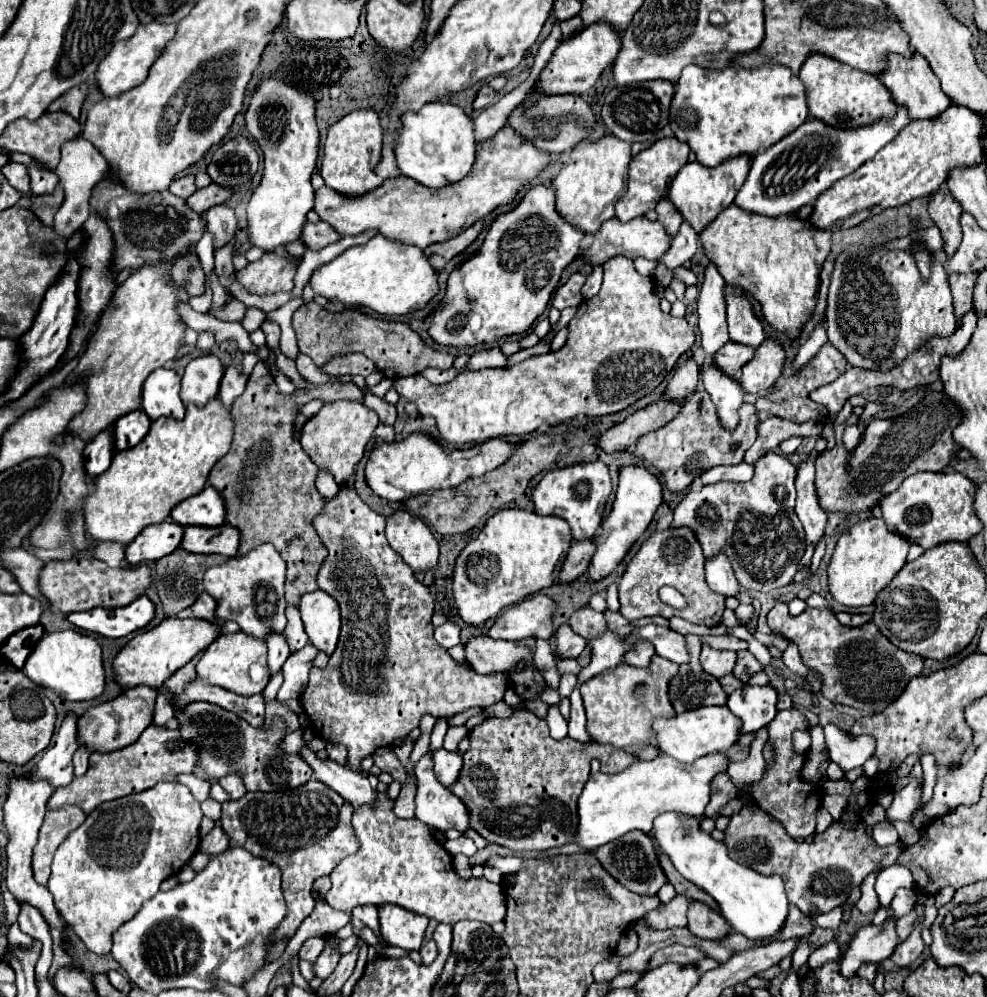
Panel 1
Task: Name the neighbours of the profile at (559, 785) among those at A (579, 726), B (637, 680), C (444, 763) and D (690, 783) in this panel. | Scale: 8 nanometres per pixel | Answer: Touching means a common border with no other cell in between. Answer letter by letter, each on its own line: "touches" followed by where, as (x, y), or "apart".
A: touches (578, 740)
B: touches (611, 745)
C: touches (459, 773)
D: touches (577, 808)

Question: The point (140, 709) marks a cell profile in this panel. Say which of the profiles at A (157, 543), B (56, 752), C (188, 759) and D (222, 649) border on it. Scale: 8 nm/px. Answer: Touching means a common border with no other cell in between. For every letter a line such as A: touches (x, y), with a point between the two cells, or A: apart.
A: apart
B: touches (76, 731)
C: touches (123, 747)
D: apart

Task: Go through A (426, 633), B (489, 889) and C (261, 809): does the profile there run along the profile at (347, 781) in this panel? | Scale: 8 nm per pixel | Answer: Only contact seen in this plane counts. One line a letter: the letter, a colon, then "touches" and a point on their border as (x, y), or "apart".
A: touches (353, 770)
B: touches (368, 803)
C: touches (334, 790)

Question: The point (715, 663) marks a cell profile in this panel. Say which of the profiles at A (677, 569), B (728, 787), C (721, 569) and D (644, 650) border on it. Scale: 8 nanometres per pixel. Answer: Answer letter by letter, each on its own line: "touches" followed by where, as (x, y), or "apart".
A: apart
B: apart
C: apart
D: apart

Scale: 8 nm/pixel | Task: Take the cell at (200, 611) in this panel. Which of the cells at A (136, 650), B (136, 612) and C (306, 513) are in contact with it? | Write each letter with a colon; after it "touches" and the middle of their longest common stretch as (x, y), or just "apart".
A: touches (198, 619)
B: apart
C: apart

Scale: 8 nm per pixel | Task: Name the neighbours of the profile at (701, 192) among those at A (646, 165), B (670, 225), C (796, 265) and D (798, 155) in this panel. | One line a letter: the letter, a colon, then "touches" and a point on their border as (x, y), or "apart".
A: touches (673, 178)
B: touches (675, 208)
C: touches (715, 218)
D: touches (743, 181)

